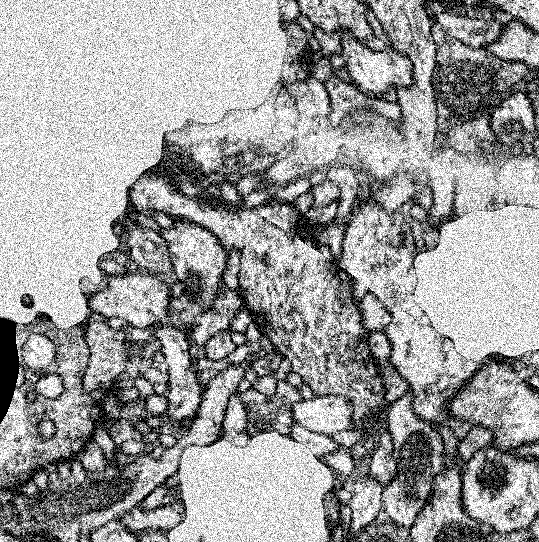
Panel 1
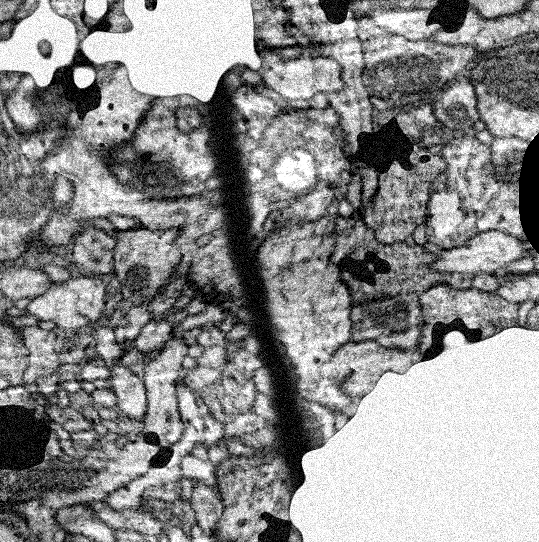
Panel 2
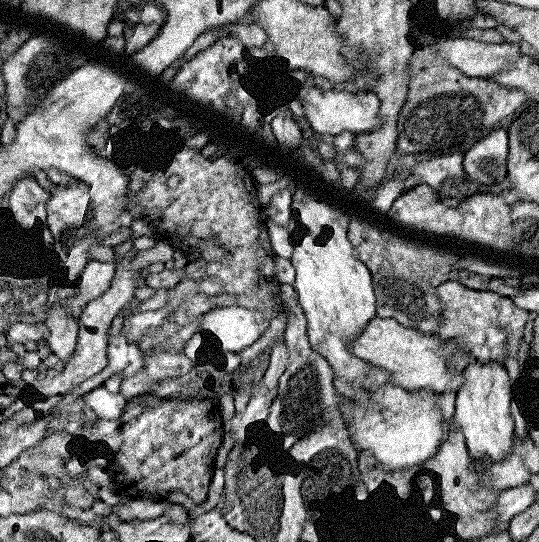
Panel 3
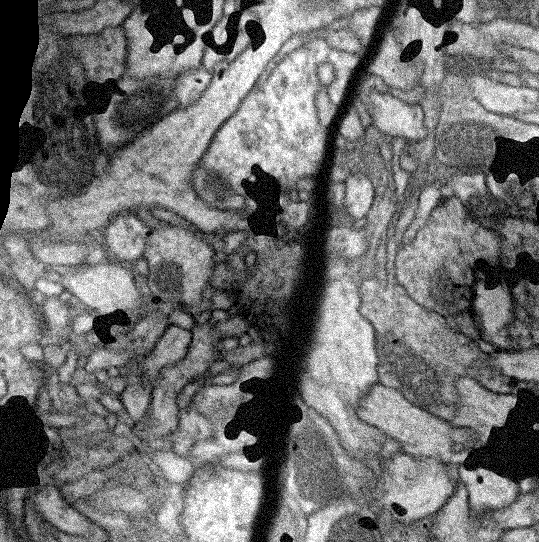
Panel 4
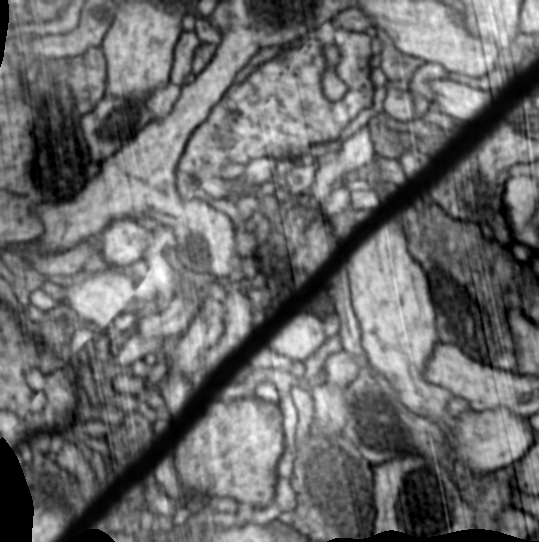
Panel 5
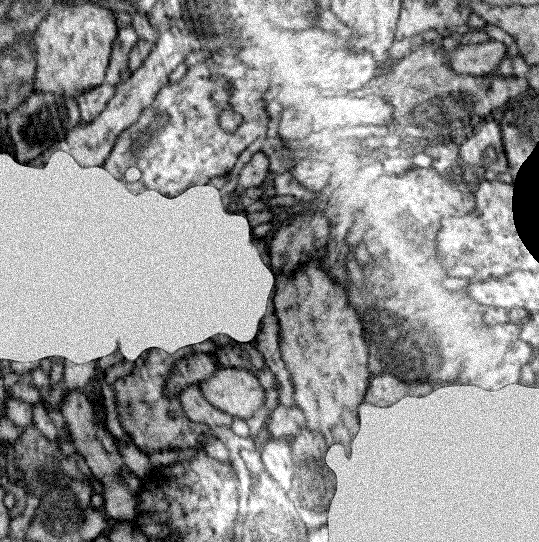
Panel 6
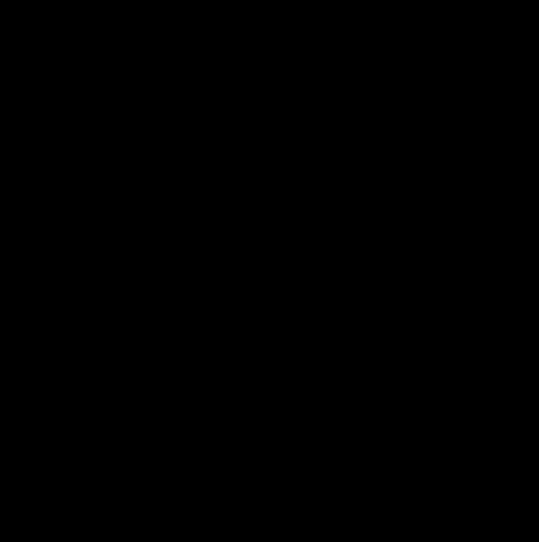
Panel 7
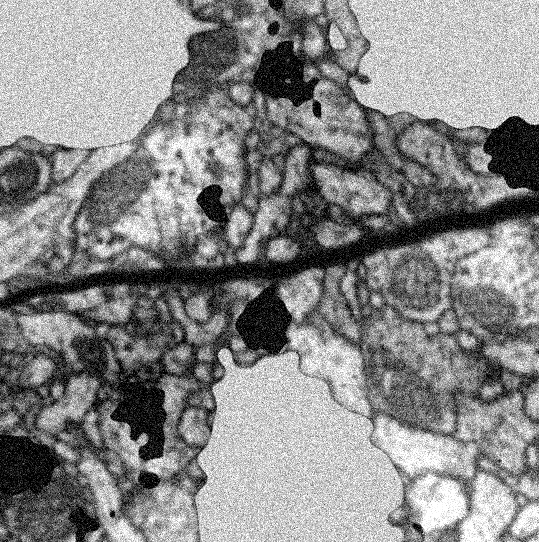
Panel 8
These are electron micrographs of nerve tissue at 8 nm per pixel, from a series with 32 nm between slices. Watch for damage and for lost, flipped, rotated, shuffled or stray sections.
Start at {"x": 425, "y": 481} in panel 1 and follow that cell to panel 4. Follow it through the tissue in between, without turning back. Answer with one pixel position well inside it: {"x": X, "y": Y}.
{"x": 320, "y": 467}

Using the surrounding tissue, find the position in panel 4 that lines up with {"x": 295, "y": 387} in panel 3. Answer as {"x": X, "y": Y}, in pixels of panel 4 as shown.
{"x": 304, "y": 448}

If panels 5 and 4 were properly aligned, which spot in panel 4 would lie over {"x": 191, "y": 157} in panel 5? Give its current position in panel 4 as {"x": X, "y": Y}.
{"x": 214, "y": 155}

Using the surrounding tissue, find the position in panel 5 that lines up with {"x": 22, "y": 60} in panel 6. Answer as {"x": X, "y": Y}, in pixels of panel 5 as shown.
{"x": 92, "y": 68}

